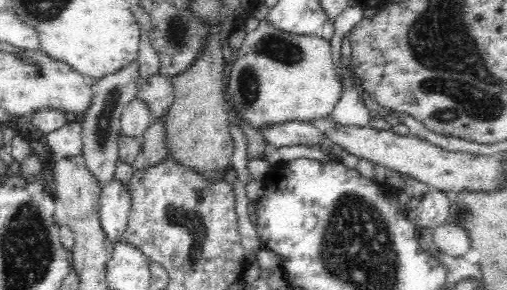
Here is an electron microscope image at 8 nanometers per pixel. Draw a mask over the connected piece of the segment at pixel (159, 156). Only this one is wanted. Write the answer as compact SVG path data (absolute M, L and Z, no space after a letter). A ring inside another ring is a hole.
M163 121L151 123L151 125L145 129L142 137L145 138L145 143L142 144L141 154L136 158L136 163L131 166L133 172L151 170L153 167L165 162L169 157L163 143Z

